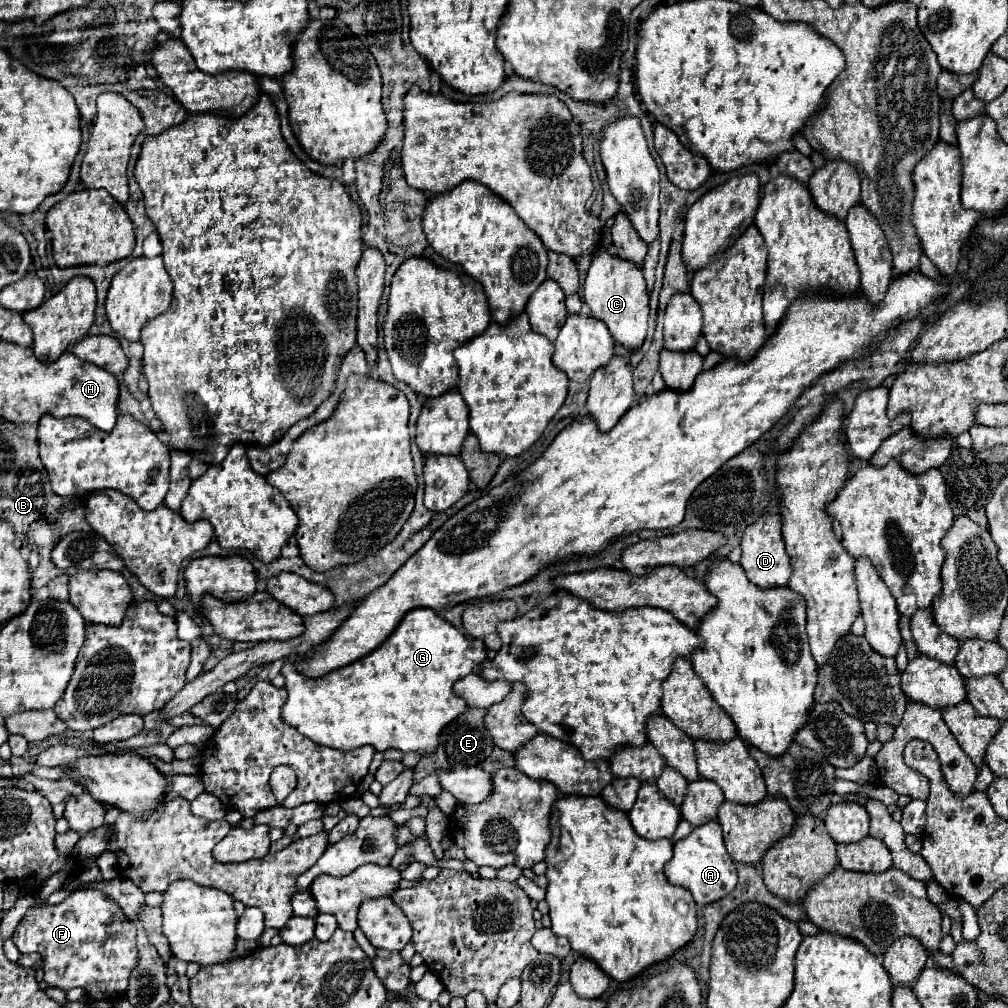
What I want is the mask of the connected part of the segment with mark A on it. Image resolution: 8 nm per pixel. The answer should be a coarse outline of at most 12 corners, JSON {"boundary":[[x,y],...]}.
{"boundary":[[716,820],[674,842],[664,872],[698,906],[738,884]]}

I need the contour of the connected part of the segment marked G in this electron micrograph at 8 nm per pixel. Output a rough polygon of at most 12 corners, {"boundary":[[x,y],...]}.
{"boundary":[[428,608],[318,680],[282,718],[344,752],[422,756],[462,716],[482,640]]}

